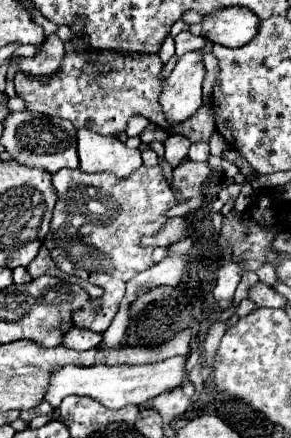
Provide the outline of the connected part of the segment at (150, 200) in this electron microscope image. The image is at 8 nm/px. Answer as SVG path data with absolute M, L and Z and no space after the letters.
M138 167L134 173L130 173L124 179L118 179L112 173L84 173L80 169L60 169L52 175L52 185L58 191L58 201L54 207L50 233L44 239L44 245L50 249L52 259L58 269L64 273L76 275L84 281L90 281L94 285L100 285L104 289L104 295L92 303L88 303L84 309L74 313L74 325L92 329L96 333L104 333L108 325L112 323L114 315L118 313L118 305L124 297L126 283L138 275L140 271L146 271L152 265L152 247L142 247L140 239L142 235L154 235L164 223L164 211L176 205L176 197L168 187L168 181L162 175L162 169L156 167Z

